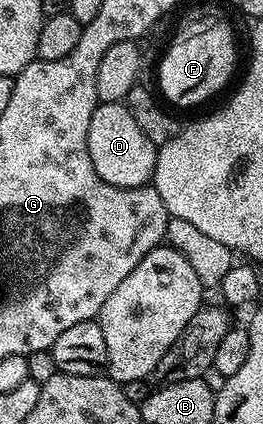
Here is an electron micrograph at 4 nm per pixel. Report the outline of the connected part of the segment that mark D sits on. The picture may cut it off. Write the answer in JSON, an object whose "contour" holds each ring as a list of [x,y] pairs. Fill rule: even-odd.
{"contour":[[[98,102],[87,132],[87,152],[104,182],[124,190],[148,187],[153,180],[158,149],[143,136],[143,128],[135,124],[135,116],[131,116],[124,102]]]}

